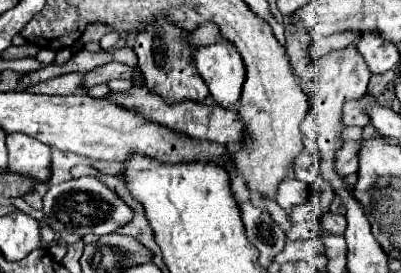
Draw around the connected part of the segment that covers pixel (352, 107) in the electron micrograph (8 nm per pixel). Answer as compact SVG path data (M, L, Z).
M361 99L359 101L345 101L343 103L343 125L345 127L349 127L349 125L361 127L365 131L365 139L379 137L379 133L375 133L375 129L367 123L367 115L363 113Z

